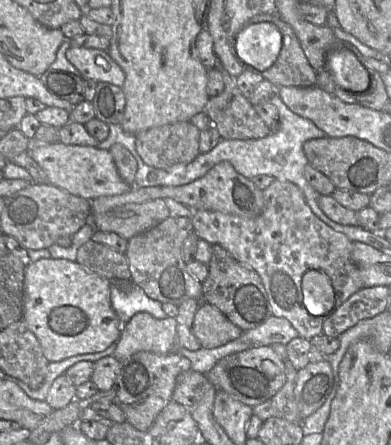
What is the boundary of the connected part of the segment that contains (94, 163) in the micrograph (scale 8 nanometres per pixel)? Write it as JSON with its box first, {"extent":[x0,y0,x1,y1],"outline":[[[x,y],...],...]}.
{"extent":[29,141,133,201],"outline":[[[32,141],[29,154],[46,173],[49,184],[90,201],[102,196],[123,194],[133,188],[120,177],[111,153],[105,149]]]}

